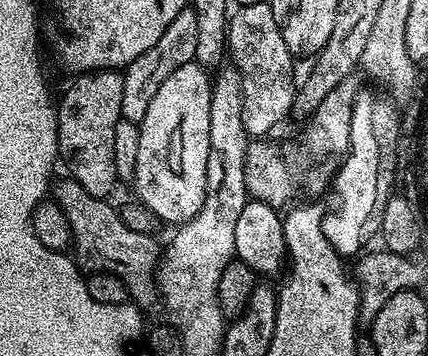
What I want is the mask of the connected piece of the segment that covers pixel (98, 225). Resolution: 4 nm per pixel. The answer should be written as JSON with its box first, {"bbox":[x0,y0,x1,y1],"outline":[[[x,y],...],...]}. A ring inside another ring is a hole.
{"bbox":[52,180,160,310],"outline":[[[65,180],[58,186],[53,186],[52,197],[63,209],[68,223],[71,224],[72,253],[77,264],[90,273],[115,273],[126,284],[129,300],[133,304],[143,310],[150,309],[153,305],[155,308],[160,301],[156,276],[160,268],[160,245],[158,249],[157,243],[148,234],[125,225],[121,215],[109,205],[109,200],[88,195],[88,191],[84,191],[78,181]]]}

